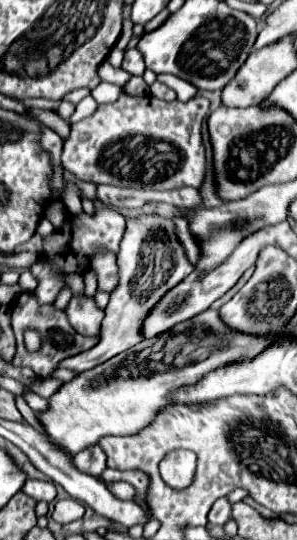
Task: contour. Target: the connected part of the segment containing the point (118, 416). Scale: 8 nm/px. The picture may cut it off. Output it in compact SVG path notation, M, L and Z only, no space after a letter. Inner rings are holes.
M209 308L151 340L143 340L139 346L129 348L105 364L81 372L75 380L65 382L59 392L49 398L51 408L39 412L39 420L47 428L49 440L75 456L83 448L97 444L103 436L127 436L143 430L159 412L163 412L163 408L175 404L171 400L173 392L197 384L207 372L223 368L223 364L259 356L263 348L269 348L279 338L281 336L235 332L219 320L219 310Z

